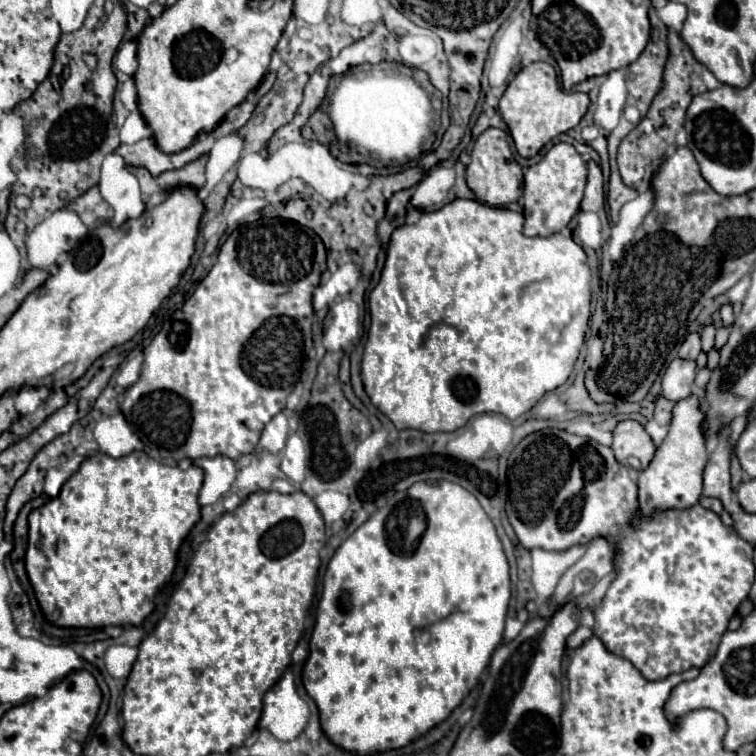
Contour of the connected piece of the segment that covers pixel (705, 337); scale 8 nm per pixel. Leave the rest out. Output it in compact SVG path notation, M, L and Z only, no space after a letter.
M707 325L701 329L701 341L703 341L703 351L709 353L713 349L713 341L715 341L715 327Z

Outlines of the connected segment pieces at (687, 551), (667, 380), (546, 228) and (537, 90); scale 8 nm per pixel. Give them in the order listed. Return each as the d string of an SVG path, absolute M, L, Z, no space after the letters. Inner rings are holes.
M543 429L527 435L509 455L507 479L511 487L507 517L521 547L529 551L537 547L565 551L595 537L605 537L615 545L613 563L617 575L601 605L593 611L593 633L611 653L629 659L649 681L665 679L671 673L691 667L701 669L709 663L721 635L727 631L729 619L735 615L739 603L747 599L755 579L753 547L739 539L733 527L723 525L719 515L701 505L643 515L637 485L629 479L629 469L617 463L613 451L561 429Z
M675 359L667 367L667 373L663 377L663 397L669 401L681 401L691 395L695 379L695 361L683 361Z
M569 143L553 145L539 163L531 165L524 172L523 214L525 225L523 233L529 237L549 237L571 221L571 217L579 211L583 191L587 181L587 167L581 155Z
M537 61L523 67L513 77L499 101L499 113L507 123L517 153L521 157L535 157L541 151L541 147L545 147L553 137L573 129L587 113L587 107L589 97L579 91L565 91L559 85L555 69L545 61Z

